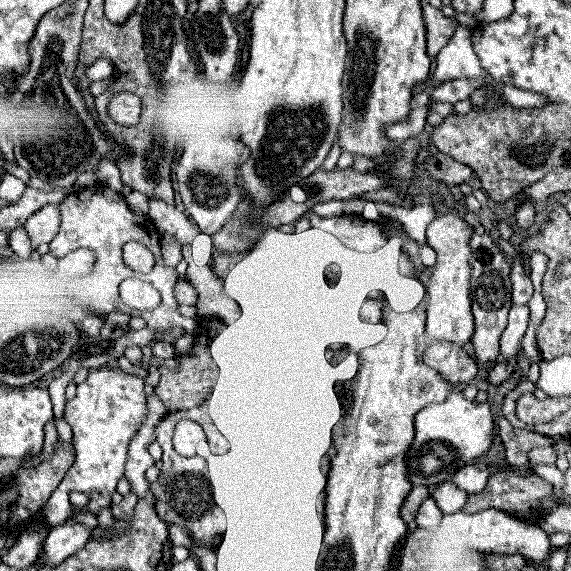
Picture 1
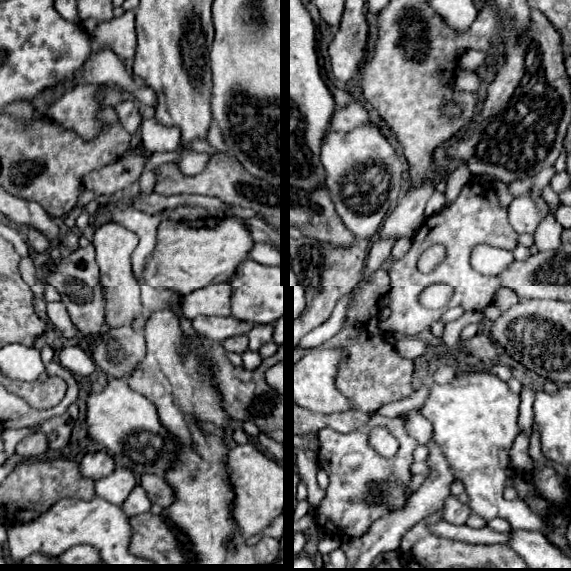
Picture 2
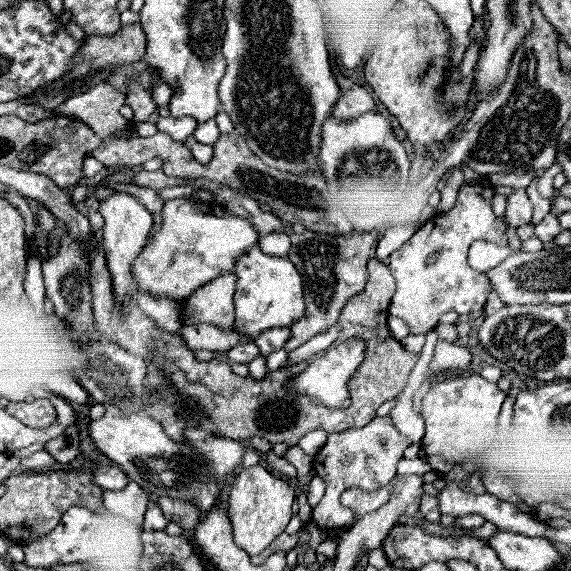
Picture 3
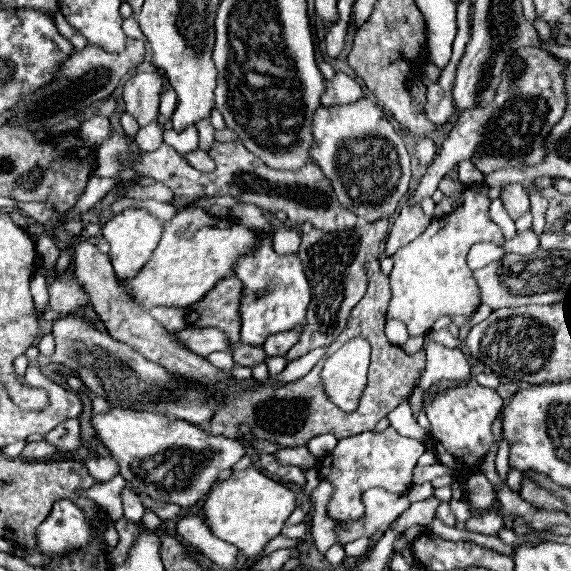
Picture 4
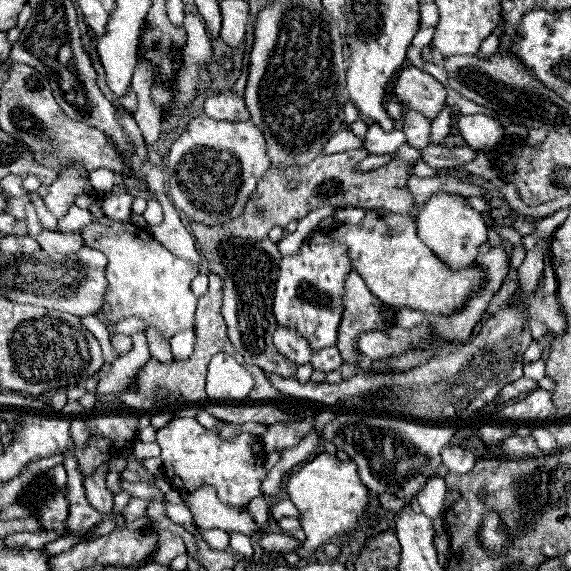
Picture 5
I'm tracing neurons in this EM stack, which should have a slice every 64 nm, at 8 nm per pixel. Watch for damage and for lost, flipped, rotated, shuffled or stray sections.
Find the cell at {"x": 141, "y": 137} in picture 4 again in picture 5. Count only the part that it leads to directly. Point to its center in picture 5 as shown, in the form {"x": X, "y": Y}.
{"x": 416, "y": 128}

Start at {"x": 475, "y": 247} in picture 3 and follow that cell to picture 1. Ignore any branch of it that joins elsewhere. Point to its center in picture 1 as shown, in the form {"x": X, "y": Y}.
{"x": 80, "y": 262}

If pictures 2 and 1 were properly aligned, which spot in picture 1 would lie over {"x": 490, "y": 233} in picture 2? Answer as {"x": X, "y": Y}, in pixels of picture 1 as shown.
{"x": 80, "y": 235}

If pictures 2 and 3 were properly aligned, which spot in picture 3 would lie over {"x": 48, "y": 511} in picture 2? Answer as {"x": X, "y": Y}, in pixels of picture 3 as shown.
{"x": 62, "y": 519}

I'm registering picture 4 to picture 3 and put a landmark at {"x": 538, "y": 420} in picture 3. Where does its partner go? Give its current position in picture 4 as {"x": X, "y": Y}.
{"x": 536, "y": 424}

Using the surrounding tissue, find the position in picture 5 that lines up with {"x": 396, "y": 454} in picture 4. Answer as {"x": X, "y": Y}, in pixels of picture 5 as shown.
{"x": 183, "y": 443}

